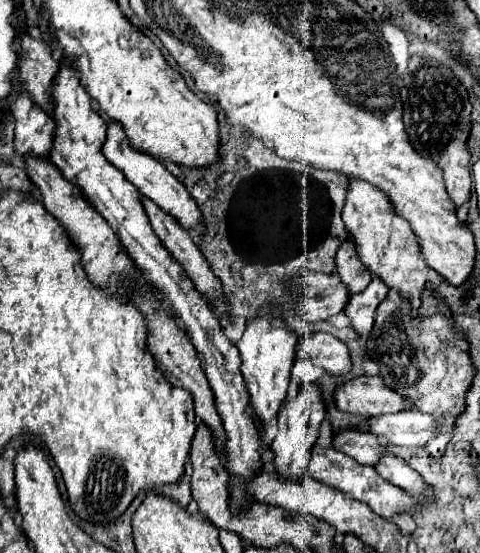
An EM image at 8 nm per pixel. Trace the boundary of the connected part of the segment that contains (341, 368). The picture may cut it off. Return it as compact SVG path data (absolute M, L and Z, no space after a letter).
M312 333L298 341L298 357L310 359L316 367L342 375L350 371L348 347L330 333Z

